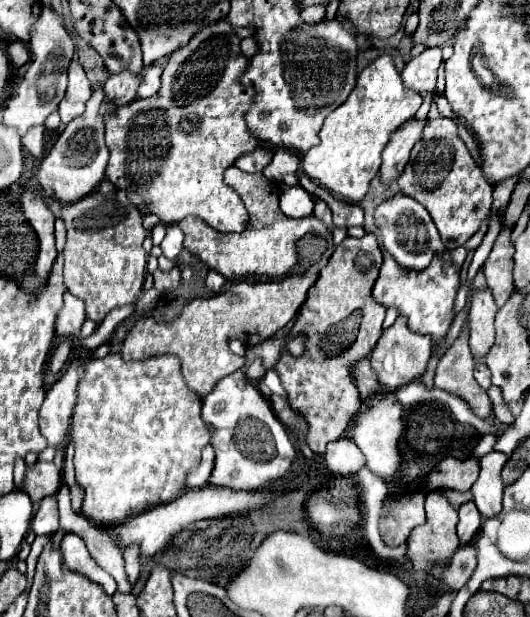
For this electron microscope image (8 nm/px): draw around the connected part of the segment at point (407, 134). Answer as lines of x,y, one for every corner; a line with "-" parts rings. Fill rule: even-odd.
408,119
404,125
400,125
400,129
396,129
396,135
392,135
392,139
388,141
384,153
382,153
382,167
380,167
380,177
382,183
388,185
392,183
406,167
408,159
410,159
410,151
412,147
422,139
422,129
426,125
426,119

